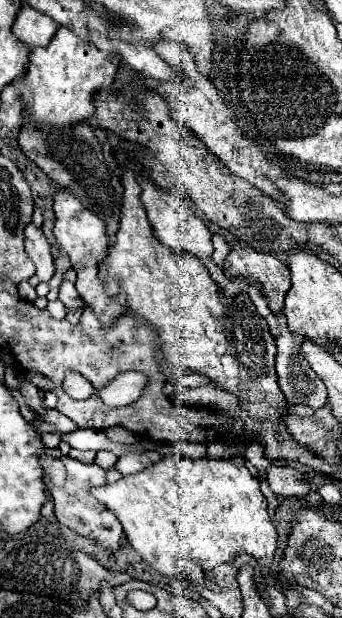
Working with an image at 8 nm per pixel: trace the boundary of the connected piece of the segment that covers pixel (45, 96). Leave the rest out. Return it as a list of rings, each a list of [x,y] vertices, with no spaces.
[[[59,27],[47,47],[31,49],[27,71],[21,79],[17,79],[21,101],[25,105],[23,111],[27,111],[35,123],[51,127],[85,121],[93,115],[91,95],[113,83],[119,63],[119,55],[103,57],[93,43],[83,43],[83,39],[77,39],[71,29]]]

